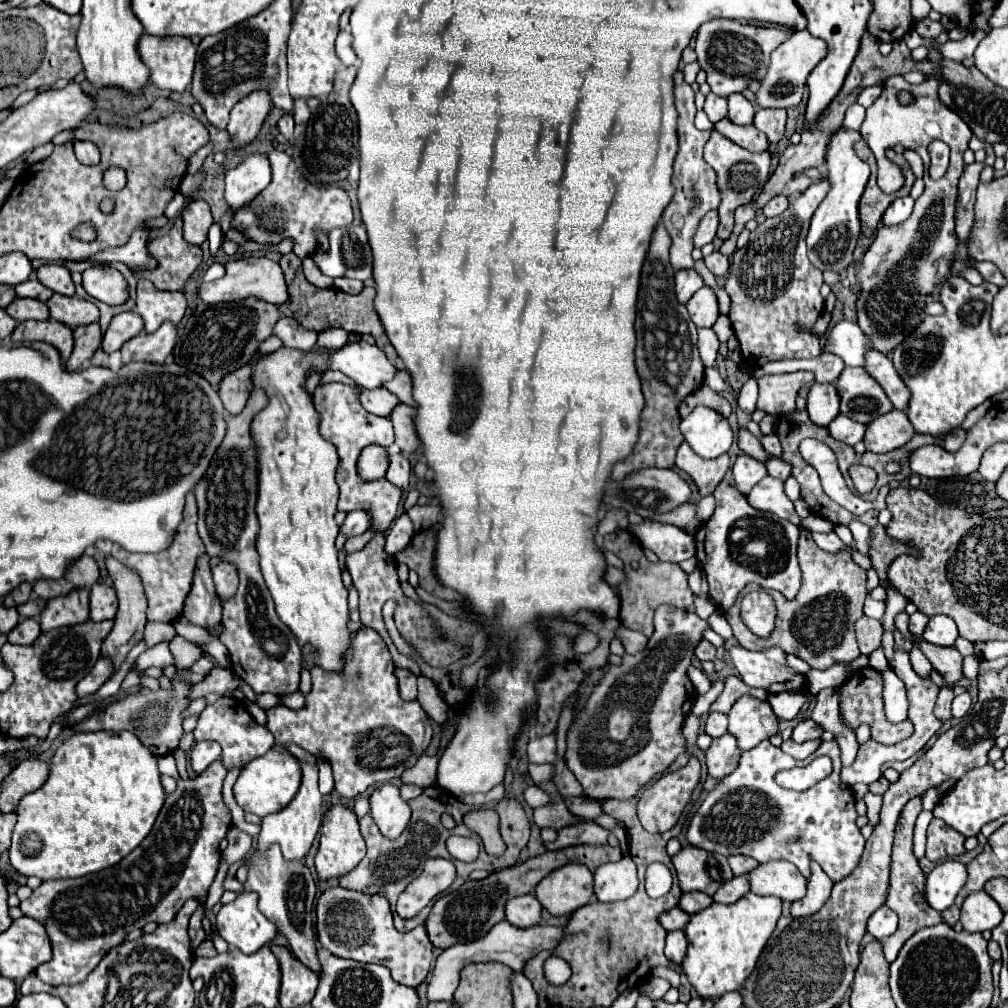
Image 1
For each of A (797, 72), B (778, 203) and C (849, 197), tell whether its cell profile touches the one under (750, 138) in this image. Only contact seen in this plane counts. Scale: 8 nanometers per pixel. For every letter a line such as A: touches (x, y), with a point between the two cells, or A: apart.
A: apart
B: apart
C: apart

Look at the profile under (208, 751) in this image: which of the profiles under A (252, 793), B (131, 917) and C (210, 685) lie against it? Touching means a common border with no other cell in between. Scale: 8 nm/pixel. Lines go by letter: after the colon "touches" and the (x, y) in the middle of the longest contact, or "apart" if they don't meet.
A: apart
B: touches (208, 765)
C: apart

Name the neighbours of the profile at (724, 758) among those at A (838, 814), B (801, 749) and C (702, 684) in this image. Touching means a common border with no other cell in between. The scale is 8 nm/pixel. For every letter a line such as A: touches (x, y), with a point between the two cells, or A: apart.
A: touches (734, 769)
B: apart
C: apart

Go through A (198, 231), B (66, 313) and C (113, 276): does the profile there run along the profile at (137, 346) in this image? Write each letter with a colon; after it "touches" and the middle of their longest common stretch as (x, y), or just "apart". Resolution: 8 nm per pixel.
A: apart
B: apart
C: apart

